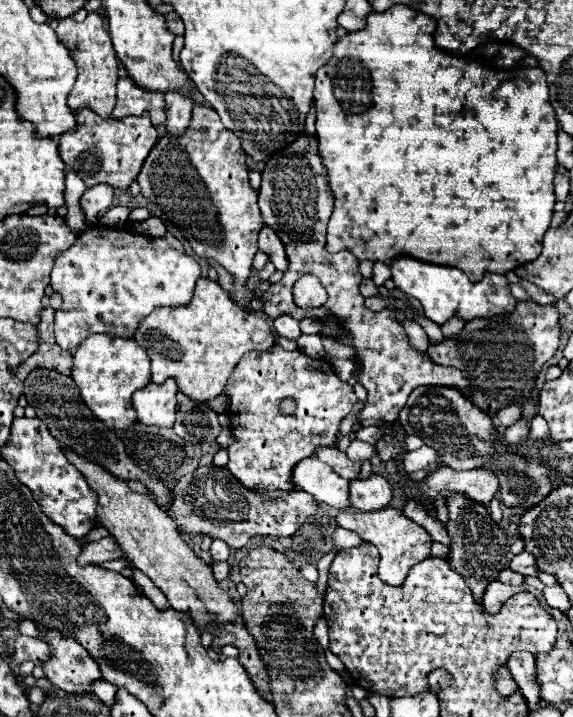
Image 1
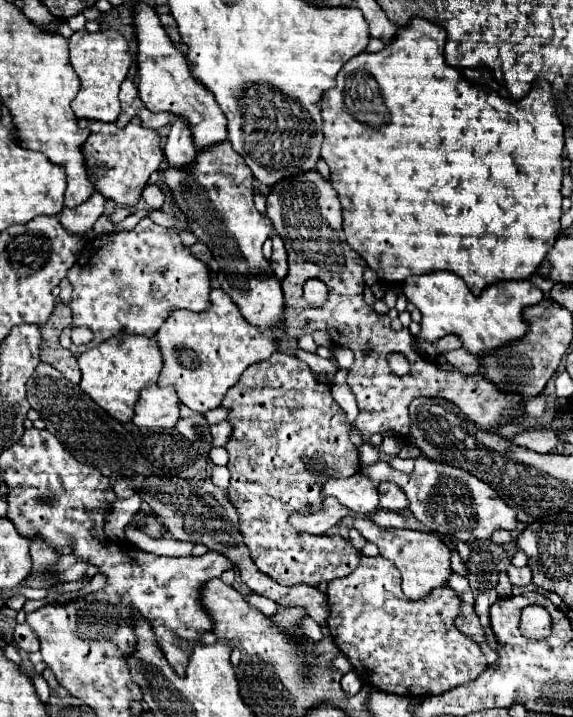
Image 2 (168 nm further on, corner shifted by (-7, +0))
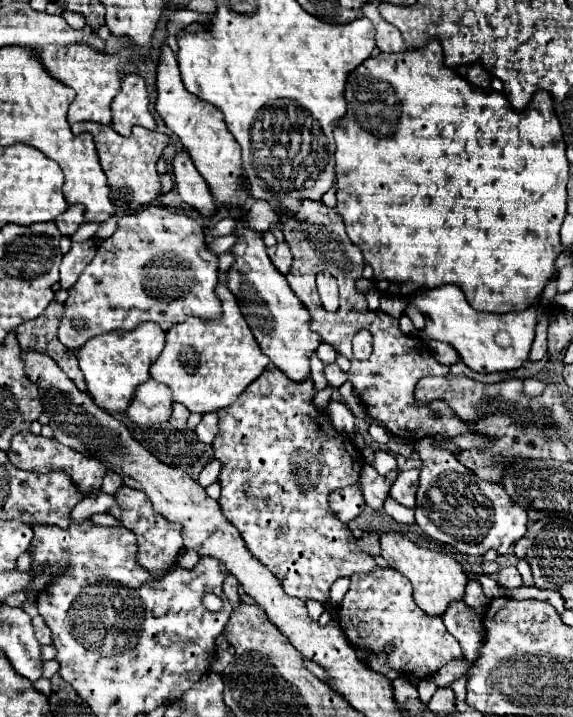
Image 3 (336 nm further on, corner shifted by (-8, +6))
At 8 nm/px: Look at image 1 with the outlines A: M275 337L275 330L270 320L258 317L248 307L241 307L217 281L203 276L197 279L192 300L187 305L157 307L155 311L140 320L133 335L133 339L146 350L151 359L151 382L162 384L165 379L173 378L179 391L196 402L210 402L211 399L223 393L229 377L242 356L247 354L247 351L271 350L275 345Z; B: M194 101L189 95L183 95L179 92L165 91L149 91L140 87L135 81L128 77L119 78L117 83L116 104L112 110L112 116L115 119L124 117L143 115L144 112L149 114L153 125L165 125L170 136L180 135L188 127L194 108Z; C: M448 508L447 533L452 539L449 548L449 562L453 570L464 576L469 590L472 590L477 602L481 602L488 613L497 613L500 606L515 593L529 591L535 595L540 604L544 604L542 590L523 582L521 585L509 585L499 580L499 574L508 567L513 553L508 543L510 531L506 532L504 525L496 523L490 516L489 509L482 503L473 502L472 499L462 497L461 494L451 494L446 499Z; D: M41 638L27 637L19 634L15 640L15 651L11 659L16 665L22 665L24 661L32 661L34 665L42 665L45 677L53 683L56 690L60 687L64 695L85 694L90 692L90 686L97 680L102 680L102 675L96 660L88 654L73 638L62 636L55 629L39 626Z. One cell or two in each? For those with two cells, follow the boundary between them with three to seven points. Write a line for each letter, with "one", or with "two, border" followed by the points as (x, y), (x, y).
A: one
B: two, border (164, 95), (162, 107), (166, 116), (165, 124)
C: two, border (498, 578), (494, 578), (486, 586), (482, 593), (481, 601)
D: two, border (40, 639), (45, 640), (51, 650), (51, 656), (43, 666)

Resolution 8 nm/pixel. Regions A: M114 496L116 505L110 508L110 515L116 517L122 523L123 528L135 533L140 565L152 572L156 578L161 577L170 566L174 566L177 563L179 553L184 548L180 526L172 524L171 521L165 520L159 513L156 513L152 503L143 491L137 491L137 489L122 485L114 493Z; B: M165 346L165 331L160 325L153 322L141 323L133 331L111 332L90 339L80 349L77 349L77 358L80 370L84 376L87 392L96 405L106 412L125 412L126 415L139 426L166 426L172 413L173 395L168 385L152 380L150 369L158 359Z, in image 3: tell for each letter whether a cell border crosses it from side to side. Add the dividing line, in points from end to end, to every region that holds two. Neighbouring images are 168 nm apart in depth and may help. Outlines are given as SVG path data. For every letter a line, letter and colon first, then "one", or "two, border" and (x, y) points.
A: one
B: two, border (150, 379), (145, 380), (135, 389), (125, 411)

